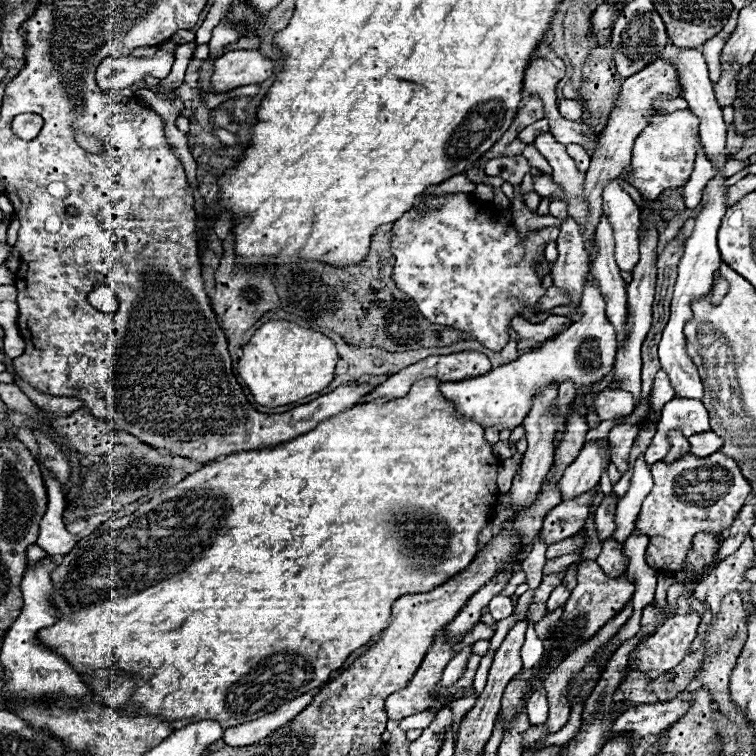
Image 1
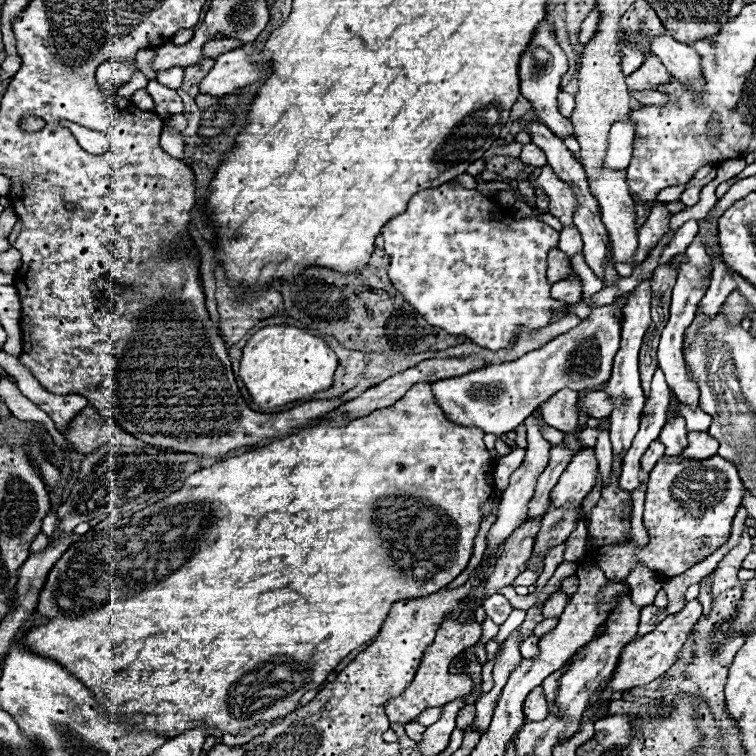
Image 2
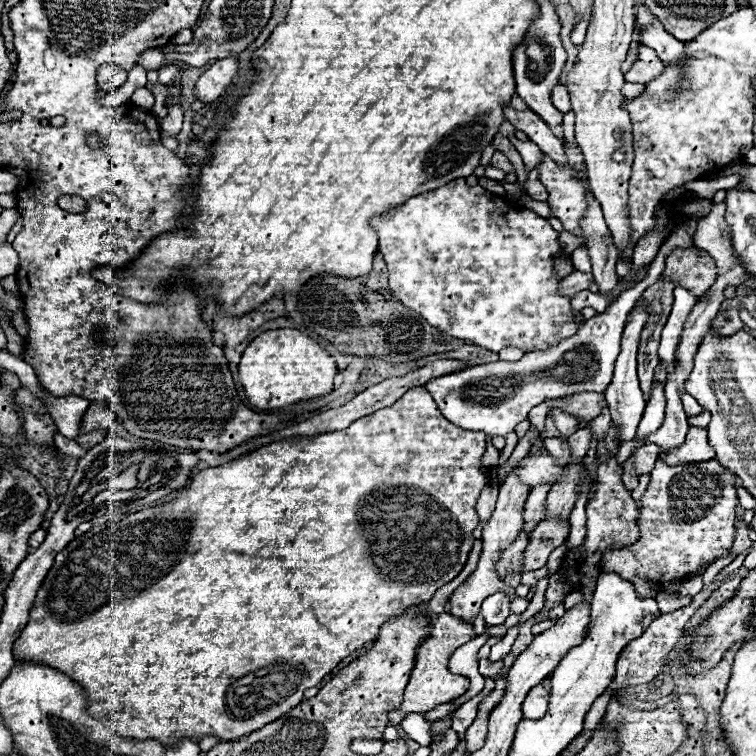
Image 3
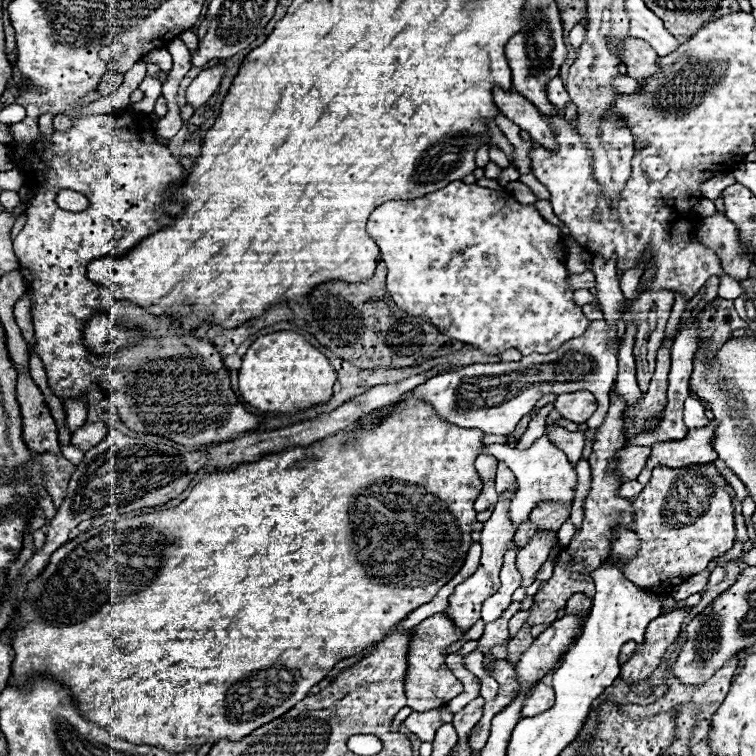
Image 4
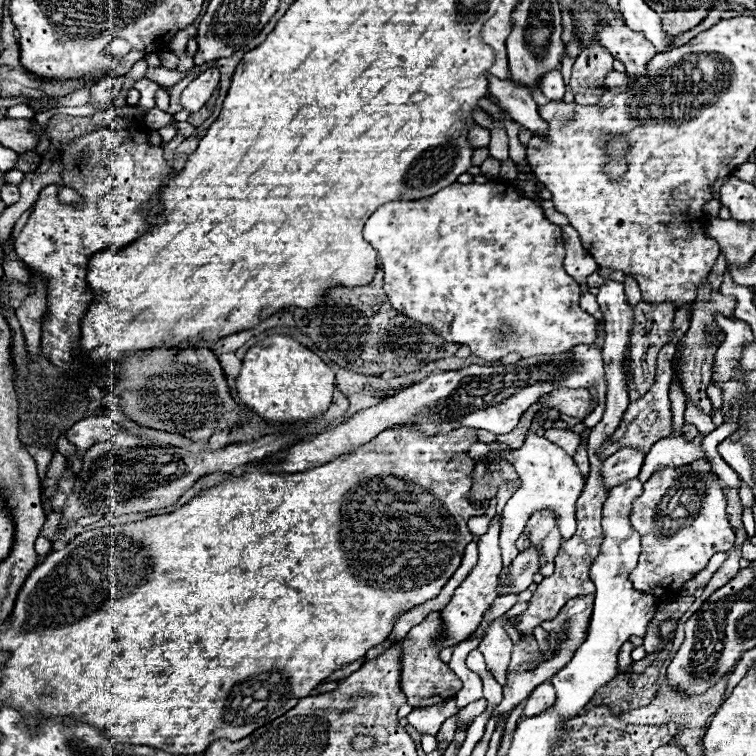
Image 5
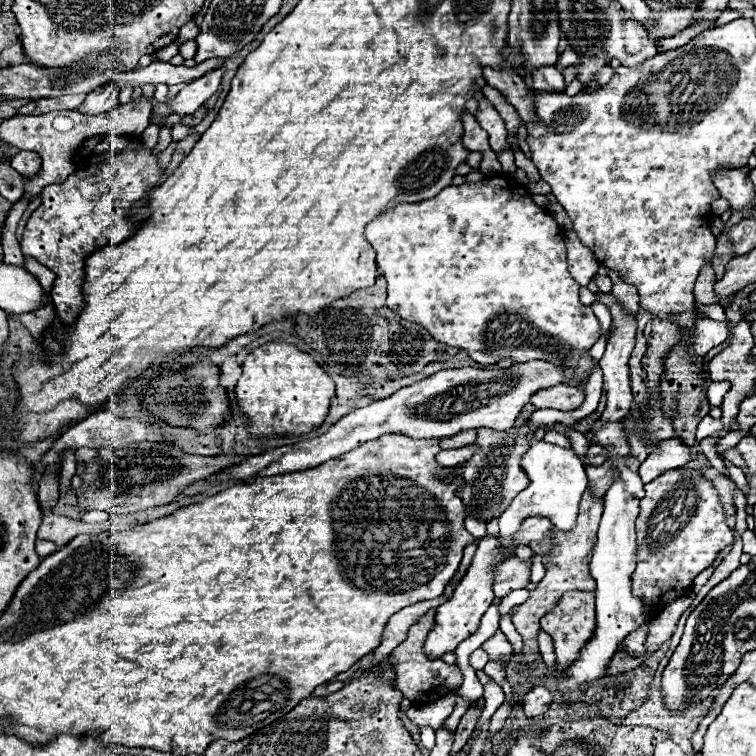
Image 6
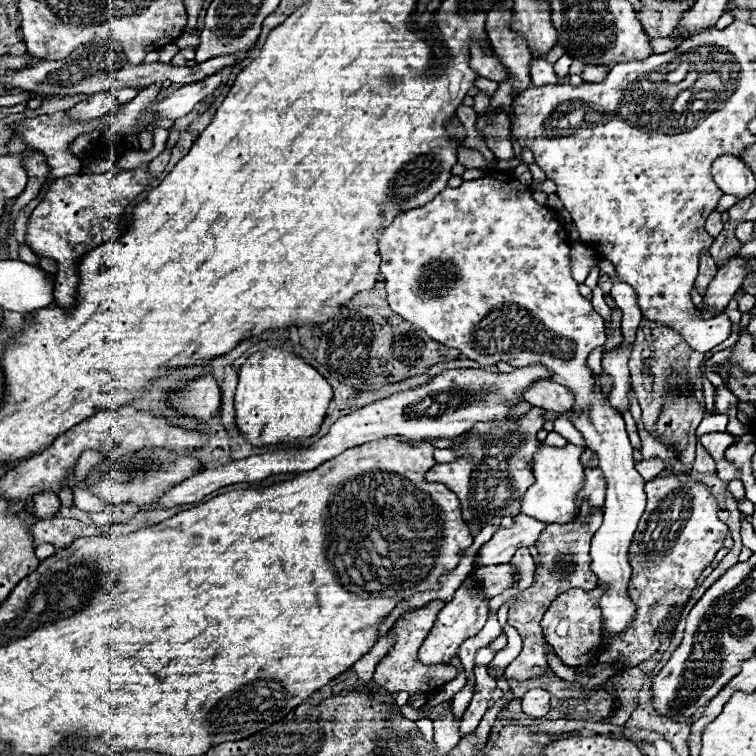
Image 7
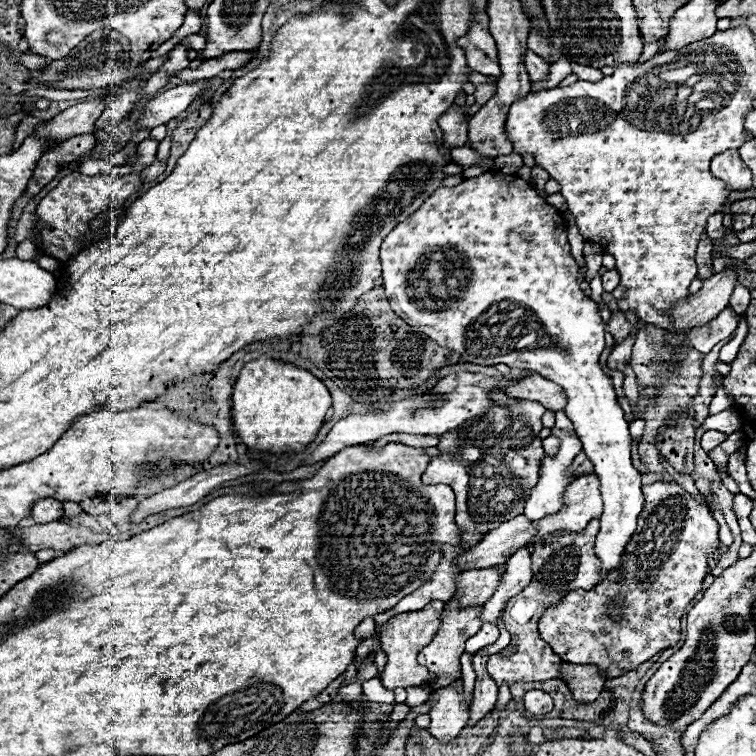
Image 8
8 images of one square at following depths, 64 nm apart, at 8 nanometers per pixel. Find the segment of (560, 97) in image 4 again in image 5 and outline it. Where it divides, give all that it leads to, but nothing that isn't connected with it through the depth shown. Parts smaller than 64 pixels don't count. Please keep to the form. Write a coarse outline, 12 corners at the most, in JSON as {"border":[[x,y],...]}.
{"border":[[560,70],[548,72],[540,92],[548,100],[564,100]]}

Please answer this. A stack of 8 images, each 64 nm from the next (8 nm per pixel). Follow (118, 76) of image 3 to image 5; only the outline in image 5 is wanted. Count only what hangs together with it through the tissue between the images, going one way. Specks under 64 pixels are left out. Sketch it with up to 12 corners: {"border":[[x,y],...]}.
{"border":[[106,76],[90,88],[92,104],[108,104],[122,86],[120,76]]}

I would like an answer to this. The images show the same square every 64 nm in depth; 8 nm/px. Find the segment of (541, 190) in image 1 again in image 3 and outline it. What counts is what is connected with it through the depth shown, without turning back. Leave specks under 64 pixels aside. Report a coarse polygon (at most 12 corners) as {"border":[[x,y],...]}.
{"border":[[548,156],[538,164],[548,206],[564,230],[584,238],[580,180]]}

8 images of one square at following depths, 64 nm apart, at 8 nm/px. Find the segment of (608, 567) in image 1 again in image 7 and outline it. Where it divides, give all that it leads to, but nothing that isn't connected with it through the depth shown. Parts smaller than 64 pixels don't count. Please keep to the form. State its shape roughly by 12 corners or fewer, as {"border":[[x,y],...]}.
{"border":[[646,482],[630,548],[634,624],[600,662],[638,666],[730,536],[706,484]]}

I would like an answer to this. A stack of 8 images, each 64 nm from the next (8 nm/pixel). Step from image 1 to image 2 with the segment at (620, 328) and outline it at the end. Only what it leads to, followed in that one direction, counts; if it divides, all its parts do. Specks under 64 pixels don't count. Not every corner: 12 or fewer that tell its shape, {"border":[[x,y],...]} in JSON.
{"border":[[608,244],[604,268],[604,286],[616,286],[620,276],[614,268],[612,244]]}

